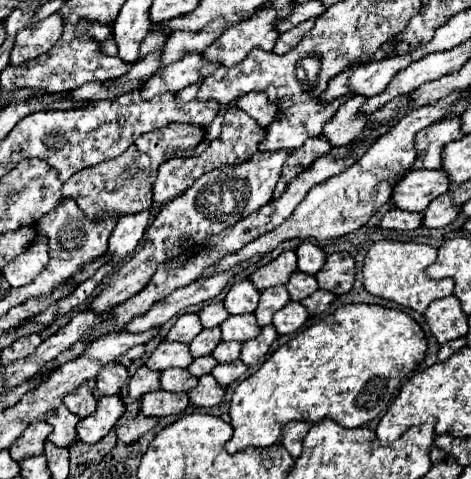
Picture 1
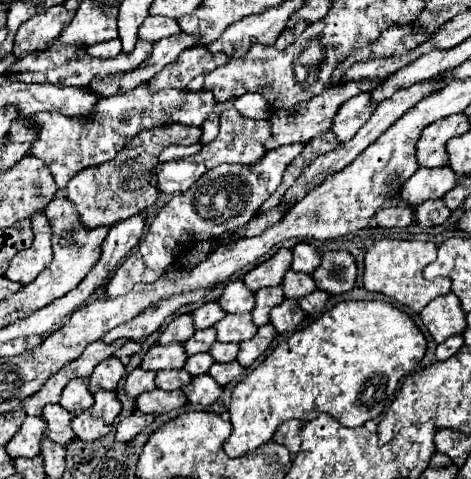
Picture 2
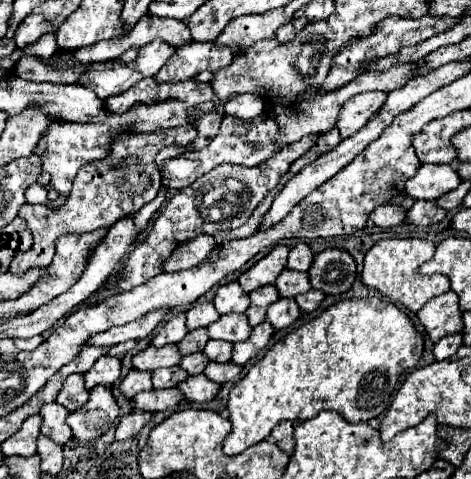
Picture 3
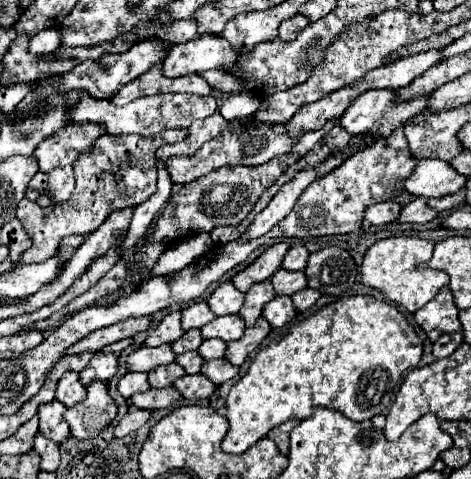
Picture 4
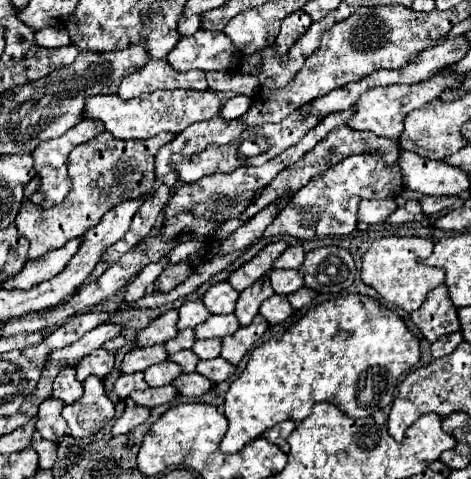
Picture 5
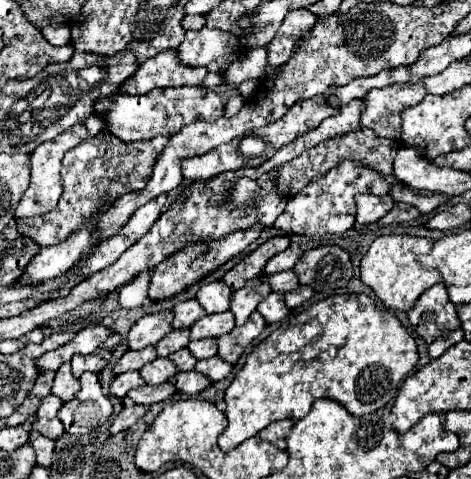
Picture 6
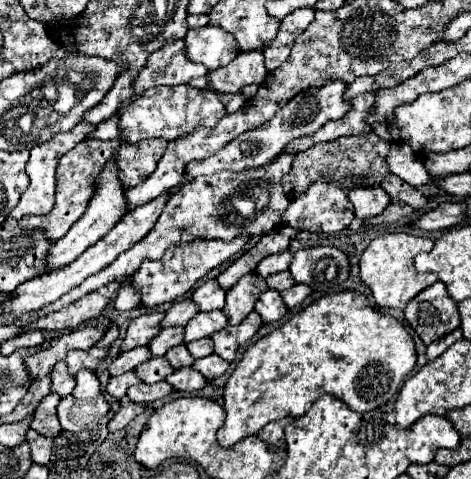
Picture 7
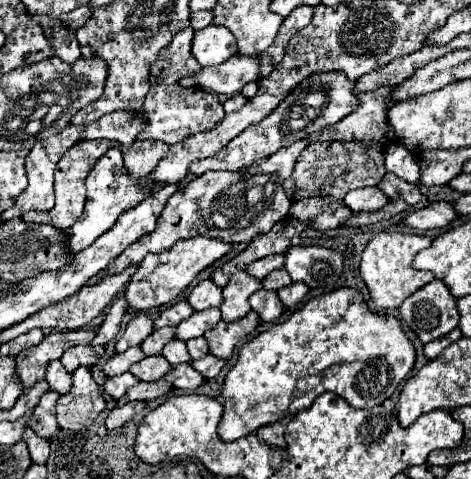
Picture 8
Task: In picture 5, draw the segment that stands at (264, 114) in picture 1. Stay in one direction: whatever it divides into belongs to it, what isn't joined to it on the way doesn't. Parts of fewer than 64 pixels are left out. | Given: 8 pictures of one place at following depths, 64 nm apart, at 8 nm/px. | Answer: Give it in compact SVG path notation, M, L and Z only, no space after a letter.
M234 96L234 98L230 98L230 100L222 106L220 116L222 116L222 118L228 118L228 120L240 118L240 116L250 108L250 104L252 104L252 98L250 98L250 96Z

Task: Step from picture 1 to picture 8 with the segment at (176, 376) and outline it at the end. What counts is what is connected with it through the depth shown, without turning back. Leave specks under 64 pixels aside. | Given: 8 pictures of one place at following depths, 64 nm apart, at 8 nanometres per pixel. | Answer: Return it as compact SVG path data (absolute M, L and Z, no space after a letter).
M146 356L144 360L132 364L132 374L140 380L146 380L146 382L154 382L154 380L160 380L172 366L166 362L164 356Z

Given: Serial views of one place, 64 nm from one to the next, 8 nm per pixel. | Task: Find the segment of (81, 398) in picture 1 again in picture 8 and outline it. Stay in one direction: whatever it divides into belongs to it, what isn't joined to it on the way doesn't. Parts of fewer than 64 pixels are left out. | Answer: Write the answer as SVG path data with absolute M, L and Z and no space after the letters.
M52 360L52 364L48 364L48 368L46 368L46 382L48 382L50 390L56 390L60 394L68 394L70 388L72 388L70 374L60 364L60 360Z

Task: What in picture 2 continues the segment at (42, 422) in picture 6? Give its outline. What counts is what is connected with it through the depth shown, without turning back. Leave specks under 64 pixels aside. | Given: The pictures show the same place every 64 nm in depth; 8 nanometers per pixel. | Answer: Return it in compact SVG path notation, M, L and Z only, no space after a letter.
M48 404L48 406L44 406L42 416L48 424L44 430L46 438L50 438L52 442L58 442L62 446L66 446L70 440L74 440L74 432L70 428L70 420L74 418L74 414L70 414L68 410L64 410L58 404Z

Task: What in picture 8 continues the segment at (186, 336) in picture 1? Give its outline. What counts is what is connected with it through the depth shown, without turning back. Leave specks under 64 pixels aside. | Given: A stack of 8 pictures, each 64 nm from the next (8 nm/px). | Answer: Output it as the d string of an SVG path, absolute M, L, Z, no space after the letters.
M138 314L136 318L132 318L126 326L124 336L116 342L116 352L124 352L130 346L138 346L142 344L142 340L152 332L152 322L158 318L158 314Z

